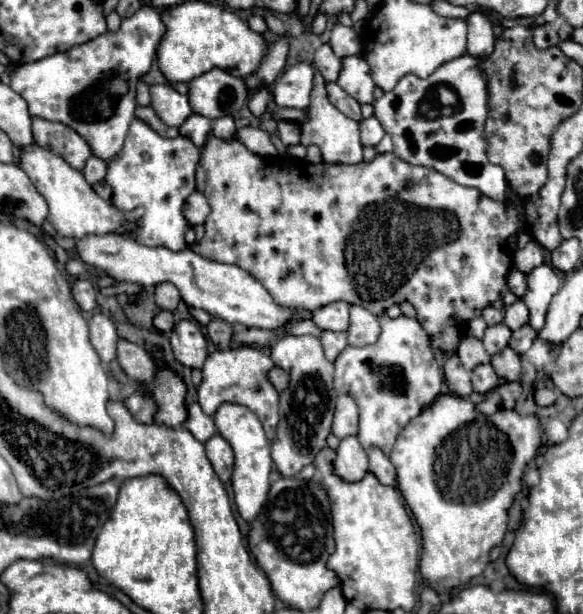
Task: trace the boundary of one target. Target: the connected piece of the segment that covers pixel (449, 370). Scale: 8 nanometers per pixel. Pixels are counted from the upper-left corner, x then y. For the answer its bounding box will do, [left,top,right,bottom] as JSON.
[443,354,473,398]

